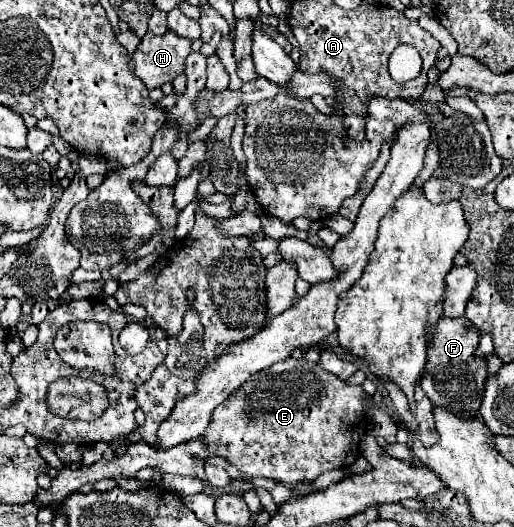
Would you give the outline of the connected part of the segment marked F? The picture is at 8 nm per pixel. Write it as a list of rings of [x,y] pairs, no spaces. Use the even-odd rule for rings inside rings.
[[[465,317],[439,319],[435,327],[435,337],[427,349],[427,365],[421,381],[421,387],[431,399],[433,407],[443,407],[451,413],[457,413],[463,419],[479,417],[479,403],[483,399],[483,385],[487,381],[487,359],[475,355],[477,343],[479,343],[479,331],[469,319]],[[445,379],[459,379],[459,381],[445,381]]]

